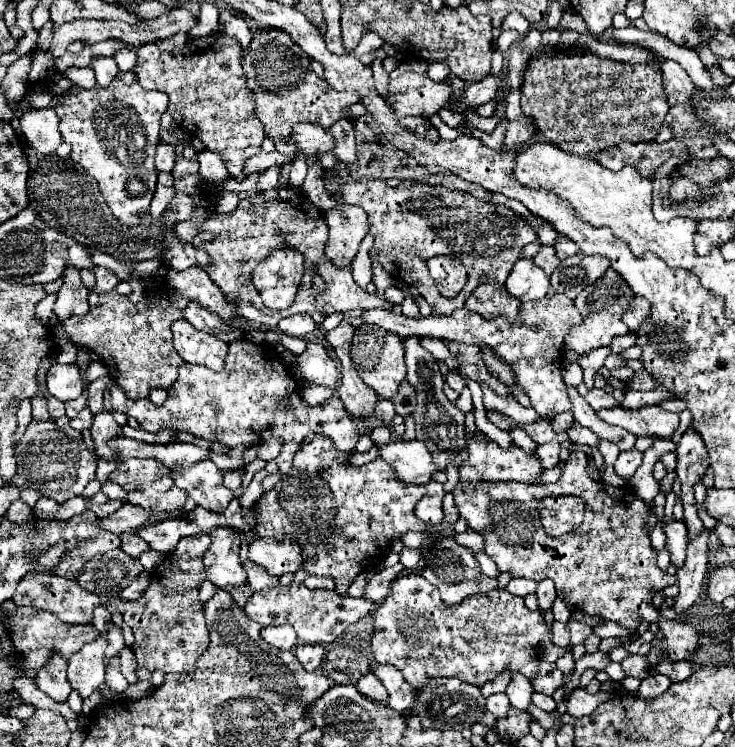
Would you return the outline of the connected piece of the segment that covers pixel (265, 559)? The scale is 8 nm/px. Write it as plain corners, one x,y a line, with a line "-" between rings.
253,540
249,542
249,560
261,564
269,574
281,576
287,572
295,574
303,562
303,556
301,548
293,546
289,540
279,544
275,540

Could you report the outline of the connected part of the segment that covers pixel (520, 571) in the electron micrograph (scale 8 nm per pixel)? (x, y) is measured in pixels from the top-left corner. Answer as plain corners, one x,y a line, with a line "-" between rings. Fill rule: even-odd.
575,450
559,478
559,482
550,484
535,484
529,486
525,482
463,482
453,488
455,508
459,512
459,518
467,522
467,526
483,536
485,542
485,554
495,560
497,568
501,572
509,572
511,578
531,578
535,582
541,582
545,578
551,578
557,588
557,596
565,600
569,606
575,606
581,612
597,614
601,618
609,618
625,628
637,630
639,624
657,624
659,630
665,634
655,648
649,650
649,670
653,670
663,660
663,648
667,648
669,658
673,662
691,660
697,644
699,644
699,632
691,624
667,620
661,616
661,612
653,606
653,594
665,590
667,586
677,584
677,578
667,574
665,570
659,570
657,566
657,550
651,546
651,536
645,526
645,520
649,514
655,514
653,502
641,500
631,486
619,486
613,488
605,484
603,480
593,480
587,476
587,454
583,450
-
547,496
577,496
585,502
585,518
583,522
569,534
563,534
559,538
551,538
545,534
541,526
539,516
539,504

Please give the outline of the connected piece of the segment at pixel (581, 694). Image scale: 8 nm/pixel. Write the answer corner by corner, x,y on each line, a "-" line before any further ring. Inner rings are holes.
577,688
566,701
566,712
577,719
581,719
589,716
589,714
597,708
597,704
601,704
601,702
605,702
605,700
609,700
609,698
611,698
611,694
607,694
607,692
589,694
587,690

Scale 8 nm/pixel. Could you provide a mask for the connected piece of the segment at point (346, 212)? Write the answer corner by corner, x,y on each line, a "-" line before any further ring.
341,204
337,210
325,212
325,220
329,226
329,246
325,254
331,262
337,262
337,266
347,266
369,232
369,216
359,206

